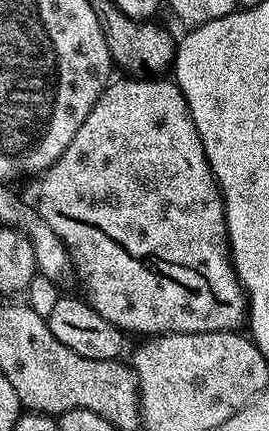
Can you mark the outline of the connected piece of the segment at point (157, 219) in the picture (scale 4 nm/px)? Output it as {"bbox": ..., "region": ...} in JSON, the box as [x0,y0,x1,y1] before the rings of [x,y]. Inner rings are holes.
{"bbox":[38,76,249,336],"region":[[[123,76],[112,81],[103,89],[97,104],[85,116],[85,124],[77,128],[69,148],[65,148],[62,156],[38,179],[39,215],[48,222],[49,228],[56,233],[67,250],[69,266],[75,269],[79,282],[83,285],[82,297],[109,324],[128,335],[154,336],[183,333],[217,333],[219,331],[238,331],[249,310],[249,298],[244,284],[236,273],[236,264],[232,261],[232,247],[228,237],[228,210],[224,205],[224,194],[215,178],[214,171],[205,154],[201,136],[197,132],[197,124],[193,124],[193,116],[189,112],[189,104],[174,81],[163,76]]]}

